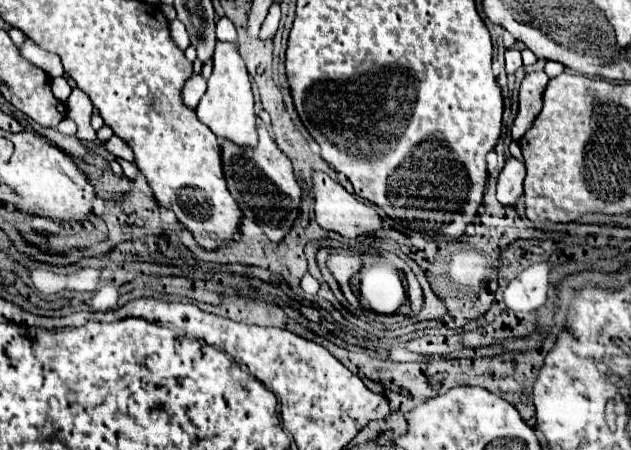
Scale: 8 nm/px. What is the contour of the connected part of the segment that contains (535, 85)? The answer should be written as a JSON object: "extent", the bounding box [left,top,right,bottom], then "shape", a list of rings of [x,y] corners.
{"extent":[510,71,548,141],"shape":[[[534,71],[528,73],[520,85],[520,109],[518,115],[514,119],[514,125],[510,129],[510,135],[514,141],[520,141],[520,137],[532,127],[536,115],[542,109],[542,93],[546,89],[548,83],[548,75],[544,71]]]}

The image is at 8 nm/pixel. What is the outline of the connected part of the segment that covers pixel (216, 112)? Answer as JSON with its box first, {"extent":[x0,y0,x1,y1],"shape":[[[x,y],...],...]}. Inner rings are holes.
{"extent":[196,41,256,147],"shape":[[[218,41],[214,47],[214,71],[208,79],[208,89],[196,107],[198,119],[210,127],[210,131],[220,137],[228,139],[240,147],[256,147],[256,113],[254,113],[254,97],[250,77],[244,65],[244,59],[238,53],[234,43]]]}

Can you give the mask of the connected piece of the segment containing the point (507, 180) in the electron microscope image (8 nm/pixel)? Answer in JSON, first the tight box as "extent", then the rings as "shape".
{"extent":[496,157,526,207],"shape":[[[510,157],[504,165],[504,169],[498,175],[498,185],[496,185],[496,197],[504,207],[514,207],[518,197],[522,195],[522,183],[526,177],[526,167],[518,163],[514,157]]]}

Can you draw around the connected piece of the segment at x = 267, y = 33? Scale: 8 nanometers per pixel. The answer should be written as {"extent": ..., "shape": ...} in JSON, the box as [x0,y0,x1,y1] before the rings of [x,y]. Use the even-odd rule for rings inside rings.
{"extent":[260,3,281,39],"shape":[[[273,3],[260,29],[260,38],[268,39],[275,35],[281,18],[280,3]]]}

